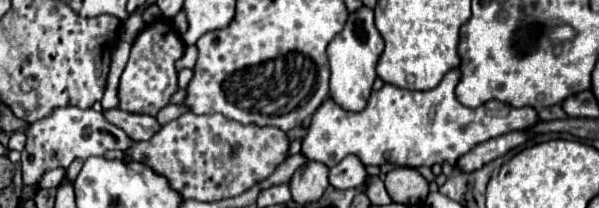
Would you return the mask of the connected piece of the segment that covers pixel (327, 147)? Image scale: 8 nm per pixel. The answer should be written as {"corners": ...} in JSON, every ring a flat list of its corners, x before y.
{"corners":[[450,70,442,82,426,92,402,90,392,84,384,84,382,90,372,92,366,108,362,112,342,110,332,98,326,98,322,106,314,112,308,134,302,142,302,154,308,160,326,164,328,168,342,162,348,154,360,158,364,166,434,166,448,162,454,170,456,162,470,152,476,144,490,138,526,130,538,122,538,112,534,108,514,108,510,104,490,100,478,108,466,108,458,102,454,90,460,82,460,70]]}

